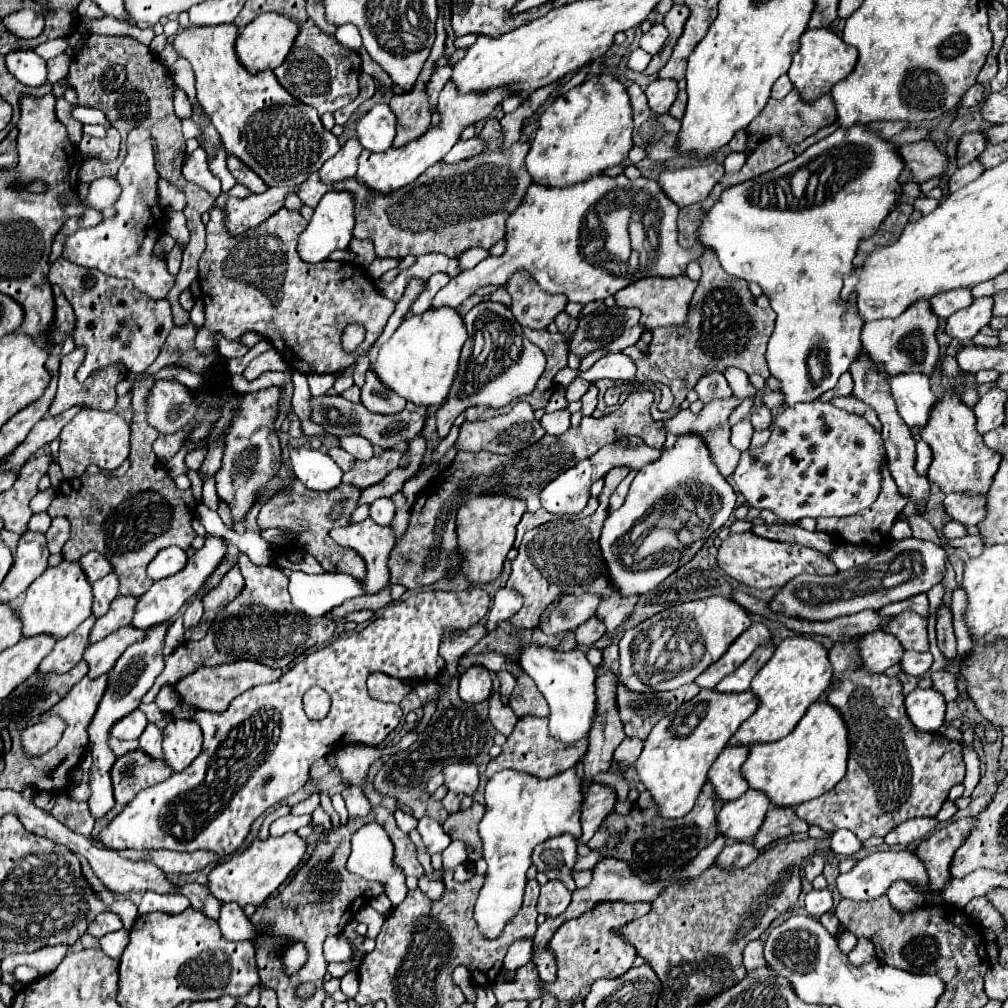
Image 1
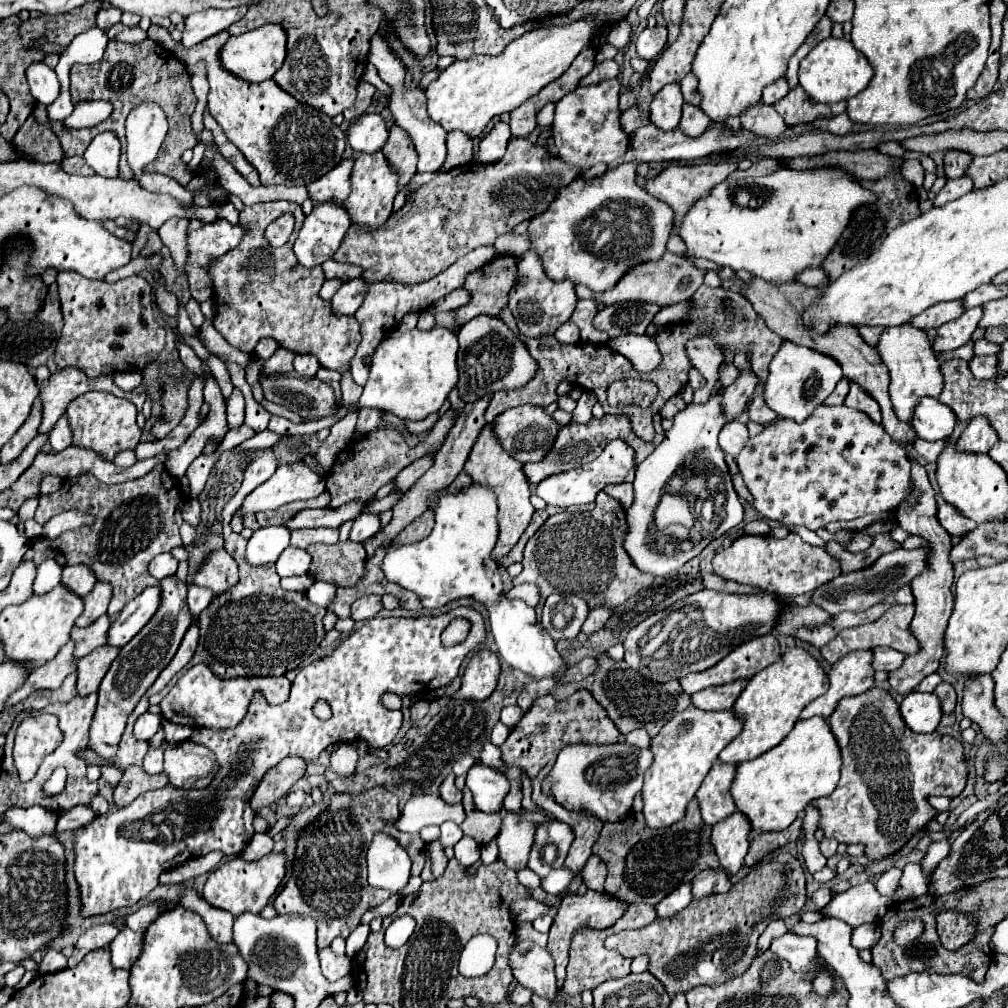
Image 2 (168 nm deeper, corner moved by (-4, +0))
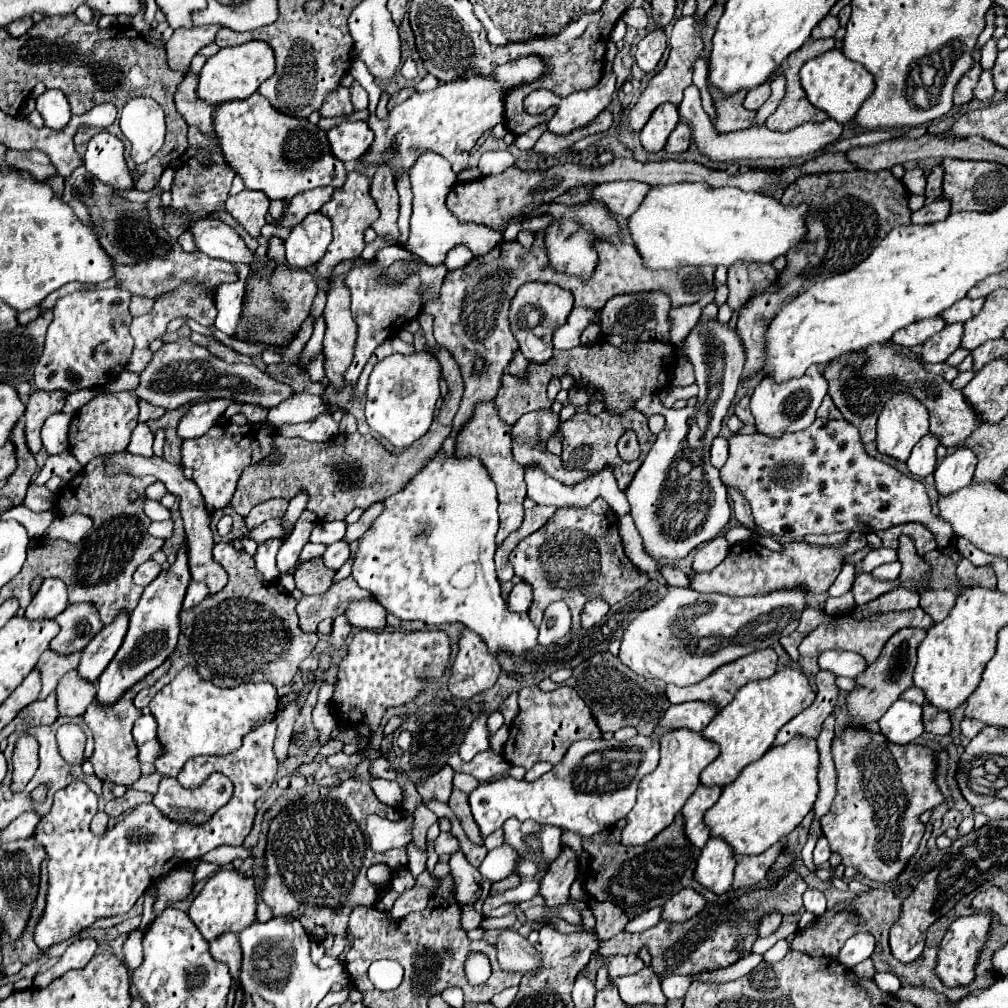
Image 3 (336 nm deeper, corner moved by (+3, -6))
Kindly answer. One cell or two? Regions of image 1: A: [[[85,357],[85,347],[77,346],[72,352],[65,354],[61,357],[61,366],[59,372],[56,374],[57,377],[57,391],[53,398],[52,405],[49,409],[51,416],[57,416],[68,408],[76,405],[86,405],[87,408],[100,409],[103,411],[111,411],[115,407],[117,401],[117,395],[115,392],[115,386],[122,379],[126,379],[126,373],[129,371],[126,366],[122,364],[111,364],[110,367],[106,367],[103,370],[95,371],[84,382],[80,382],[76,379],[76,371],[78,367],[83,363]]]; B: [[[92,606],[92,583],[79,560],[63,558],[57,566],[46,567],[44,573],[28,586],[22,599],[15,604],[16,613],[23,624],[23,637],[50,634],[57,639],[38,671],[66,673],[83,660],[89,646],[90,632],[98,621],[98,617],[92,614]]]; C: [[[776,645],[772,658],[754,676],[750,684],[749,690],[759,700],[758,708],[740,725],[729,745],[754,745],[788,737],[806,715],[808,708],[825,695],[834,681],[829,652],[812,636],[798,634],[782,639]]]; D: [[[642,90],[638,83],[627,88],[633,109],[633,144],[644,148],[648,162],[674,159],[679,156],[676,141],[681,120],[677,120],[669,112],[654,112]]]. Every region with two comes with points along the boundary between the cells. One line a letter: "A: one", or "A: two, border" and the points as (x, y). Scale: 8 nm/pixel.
A: one
B: two, border (91, 613), (72, 631), (57, 639)
C: one
D: one

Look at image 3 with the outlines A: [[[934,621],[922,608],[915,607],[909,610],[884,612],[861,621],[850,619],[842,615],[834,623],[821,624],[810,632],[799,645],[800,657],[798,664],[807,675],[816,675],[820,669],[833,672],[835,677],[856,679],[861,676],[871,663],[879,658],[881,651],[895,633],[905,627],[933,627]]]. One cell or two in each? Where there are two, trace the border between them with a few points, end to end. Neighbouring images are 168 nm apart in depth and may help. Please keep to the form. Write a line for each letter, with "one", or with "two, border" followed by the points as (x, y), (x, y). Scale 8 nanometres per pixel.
A: two, border (869, 665), (861, 655), (854, 651), (828, 648), (817, 657), (817, 663), (820, 668)

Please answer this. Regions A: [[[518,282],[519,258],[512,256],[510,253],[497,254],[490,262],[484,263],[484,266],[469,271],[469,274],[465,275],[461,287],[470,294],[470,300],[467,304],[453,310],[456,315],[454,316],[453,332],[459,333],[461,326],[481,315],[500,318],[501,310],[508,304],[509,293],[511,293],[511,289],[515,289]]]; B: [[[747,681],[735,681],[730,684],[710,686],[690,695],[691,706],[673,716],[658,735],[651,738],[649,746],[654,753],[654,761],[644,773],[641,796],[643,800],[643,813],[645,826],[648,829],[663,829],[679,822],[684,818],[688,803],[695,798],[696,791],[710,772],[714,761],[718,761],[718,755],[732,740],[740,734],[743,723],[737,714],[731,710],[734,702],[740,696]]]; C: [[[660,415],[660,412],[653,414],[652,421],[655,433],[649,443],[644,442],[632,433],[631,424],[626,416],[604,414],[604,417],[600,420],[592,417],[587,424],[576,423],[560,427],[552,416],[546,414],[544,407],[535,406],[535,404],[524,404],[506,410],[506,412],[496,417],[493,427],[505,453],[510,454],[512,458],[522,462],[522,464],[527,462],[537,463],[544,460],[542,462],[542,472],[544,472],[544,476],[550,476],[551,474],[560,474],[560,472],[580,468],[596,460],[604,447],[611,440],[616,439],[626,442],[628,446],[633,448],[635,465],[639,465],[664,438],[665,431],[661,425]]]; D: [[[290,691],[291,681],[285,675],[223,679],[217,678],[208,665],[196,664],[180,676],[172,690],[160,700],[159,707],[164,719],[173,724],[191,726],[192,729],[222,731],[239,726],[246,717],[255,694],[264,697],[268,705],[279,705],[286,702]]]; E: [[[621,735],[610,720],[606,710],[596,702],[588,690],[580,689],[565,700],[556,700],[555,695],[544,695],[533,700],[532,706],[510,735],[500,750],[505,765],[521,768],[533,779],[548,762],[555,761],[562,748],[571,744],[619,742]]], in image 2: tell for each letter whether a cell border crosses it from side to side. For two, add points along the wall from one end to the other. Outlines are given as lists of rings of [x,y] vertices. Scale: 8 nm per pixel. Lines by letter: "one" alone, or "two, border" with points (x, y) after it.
A: one
B: two, border (691, 705), (706, 711), (730, 709)
C: two, border (560, 427), (553, 445), (544, 459)
D: one
E: one

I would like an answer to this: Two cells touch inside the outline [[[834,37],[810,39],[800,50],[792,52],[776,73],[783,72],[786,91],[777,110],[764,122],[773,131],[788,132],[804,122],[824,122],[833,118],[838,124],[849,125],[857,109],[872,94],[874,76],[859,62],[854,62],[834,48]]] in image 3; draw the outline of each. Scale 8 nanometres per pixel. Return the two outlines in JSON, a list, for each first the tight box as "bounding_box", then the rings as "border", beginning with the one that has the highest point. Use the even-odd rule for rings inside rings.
[{"bounding_box":[764,37,836,132],"border":[[[834,37],[818,40],[810,39],[800,50],[792,52],[776,70],[776,73],[783,72],[783,75],[785,75],[786,91],[777,110],[775,110],[773,114],[770,114],[769,119],[764,122],[766,128],[773,131],[788,132],[788,130],[793,130],[804,122],[824,122],[824,120],[829,118],[827,112],[819,110],[819,108],[813,106],[807,99],[807,95],[805,95],[805,91],[803,87],[801,87],[799,70],[807,60],[824,54],[827,50],[830,50],[830,48],[834,48],[835,41],[836,39]]]},{"bounding_box":[799,48,875,126],"border":[[[830,48],[824,54],[807,60],[799,70],[799,76],[809,102],[844,126],[851,124],[857,109],[875,88],[873,74],[859,62],[847,58],[843,51],[837,48]]]}]

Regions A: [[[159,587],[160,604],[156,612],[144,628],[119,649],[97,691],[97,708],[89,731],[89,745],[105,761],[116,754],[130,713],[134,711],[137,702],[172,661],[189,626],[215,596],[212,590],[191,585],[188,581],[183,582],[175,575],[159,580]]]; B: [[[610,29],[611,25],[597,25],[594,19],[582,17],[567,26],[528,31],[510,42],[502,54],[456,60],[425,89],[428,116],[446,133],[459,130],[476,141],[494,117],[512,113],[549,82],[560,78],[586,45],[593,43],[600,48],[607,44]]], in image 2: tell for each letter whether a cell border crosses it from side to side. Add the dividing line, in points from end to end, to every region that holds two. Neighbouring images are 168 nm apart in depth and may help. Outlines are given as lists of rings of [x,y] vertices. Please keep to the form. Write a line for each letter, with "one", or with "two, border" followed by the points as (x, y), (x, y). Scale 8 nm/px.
A: two, border (191, 585), (186, 592), (186, 602), (188, 609), (195, 617)
B: one

